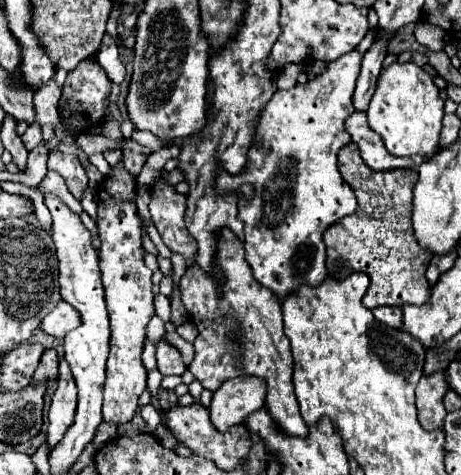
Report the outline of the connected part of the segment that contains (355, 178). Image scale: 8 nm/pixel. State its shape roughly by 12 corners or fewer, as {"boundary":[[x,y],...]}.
{"boundary":[[338,169],[358,199],[324,231],[334,279],[364,271],[368,309],[422,305],[432,255],[412,231],[410,169]]}

